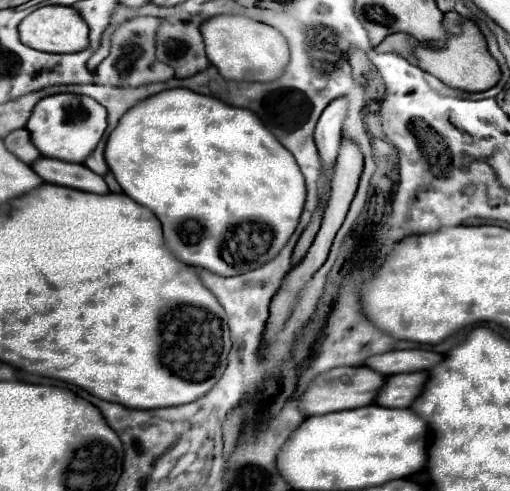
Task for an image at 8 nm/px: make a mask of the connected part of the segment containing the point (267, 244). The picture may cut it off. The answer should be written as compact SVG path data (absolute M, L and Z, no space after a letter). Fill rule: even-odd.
M168 89L162 95L158 93L156 97L148 97L148 101L140 101L140 105L134 105L118 123L118 127L110 133L108 143L106 143L106 163L110 167L110 171L114 173L116 181L120 183L122 191L132 197L136 203L152 209L152 213L156 213L156 217L162 223L162 231L164 231L164 241L168 245L168 249L172 249L172 253L176 253L176 257L180 257L180 261L184 261L186 265L194 265L194 267L204 267L216 275L240 275L252 269L258 269L262 265L266 265L268 261L272 261L282 247L288 243L290 235L294 233L298 219L302 215L304 203L306 203L306 183L304 183L304 175L300 171L300 167L296 165L292 153L288 153L288 149L284 149L280 145L280 141L274 137L274 133L260 121L260 117L250 111L250 109L240 109L240 107L232 107L226 105L224 101L210 97L210 95L200 95L194 93L190 89Z

